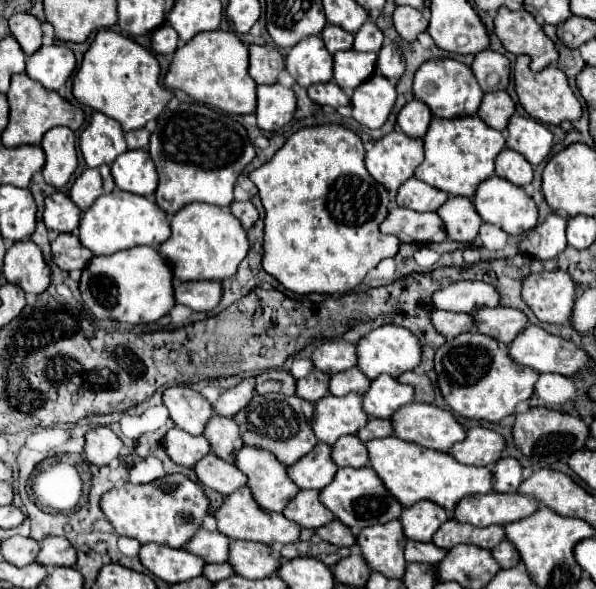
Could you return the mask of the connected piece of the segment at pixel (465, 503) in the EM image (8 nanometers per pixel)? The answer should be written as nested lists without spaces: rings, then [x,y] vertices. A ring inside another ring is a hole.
[[[490,491],[486,495],[464,497],[458,503],[454,517],[462,523],[478,527],[488,527],[494,523],[506,525],[532,515],[538,509],[538,505],[540,503],[536,499],[530,499],[528,495]]]

